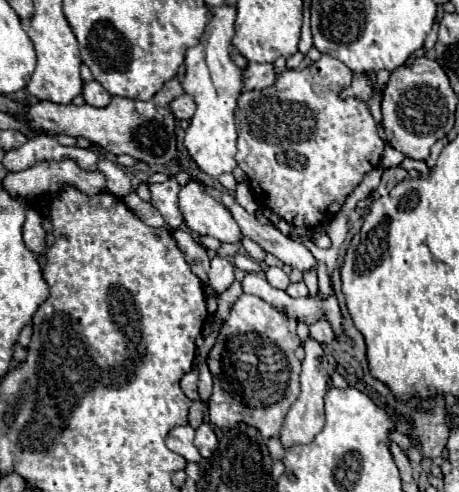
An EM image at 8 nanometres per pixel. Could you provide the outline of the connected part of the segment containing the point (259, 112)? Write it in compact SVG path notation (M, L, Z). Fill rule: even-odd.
M324 54L318 62L304 70L282 72L274 86L264 90L242 90L238 96L236 162L246 172L256 202L294 226L302 228L304 224L308 228L316 228L328 222L344 206L348 194L362 182L364 174L380 164L384 142L376 132L376 122L368 106L356 98L340 96L342 90L348 88L352 74L354 72L340 60Z

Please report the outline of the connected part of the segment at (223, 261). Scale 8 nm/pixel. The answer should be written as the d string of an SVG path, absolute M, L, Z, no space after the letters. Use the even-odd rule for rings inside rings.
M214 256L210 260L210 270L208 270L208 278L210 278L210 286L220 294L224 292L232 280L234 280L234 264L228 258L220 258Z

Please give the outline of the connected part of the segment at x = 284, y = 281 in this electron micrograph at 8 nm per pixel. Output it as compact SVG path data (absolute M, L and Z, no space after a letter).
M268 268L266 270L266 280L274 286L274 288L280 288L280 290L286 290L290 280L288 280L288 274L282 270L282 268Z

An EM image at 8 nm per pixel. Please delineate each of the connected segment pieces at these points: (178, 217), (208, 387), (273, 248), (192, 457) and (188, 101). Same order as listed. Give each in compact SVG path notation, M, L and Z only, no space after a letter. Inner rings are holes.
M174 178L162 184L150 184L150 194L152 194L150 204L162 214L166 224L174 230L180 228L180 224L184 222L182 212L178 210L178 190L180 190L180 184Z
M206 362L200 366L200 380L198 380L198 392L200 392L200 400L206 404L210 400L212 394L212 376L206 368Z
M208 188L208 192L212 196L216 196L234 216L234 220L238 222L242 236L254 240L258 246L262 246L266 252L274 254L276 258L280 258L284 264L290 264L292 268L304 272L308 268L316 266L314 256L308 252L306 246L292 242L290 238L286 238L274 224L260 224L252 214L248 214L236 200L232 194L228 192L218 192L214 188Z
M186 424L186 426L176 426L176 428L172 428L172 430L166 434L166 446L168 446L172 452L184 456L188 462L200 462L202 456L200 456L198 450L194 448L192 440L194 440L194 428L188 426L188 424Z
M184 94L184 96L180 96L180 98L176 98L172 102L172 110L174 110L174 116L178 120L190 120L194 116L194 112L196 112L196 102L194 102L192 96Z

